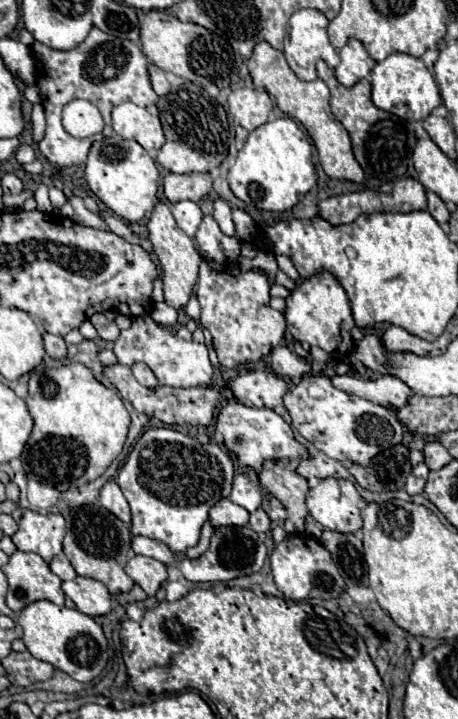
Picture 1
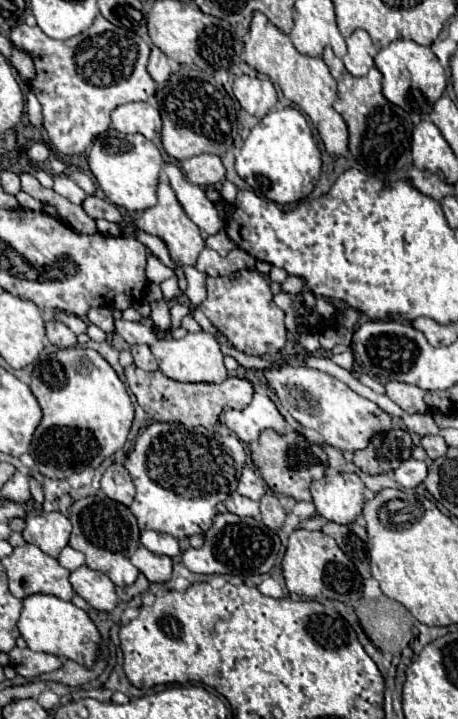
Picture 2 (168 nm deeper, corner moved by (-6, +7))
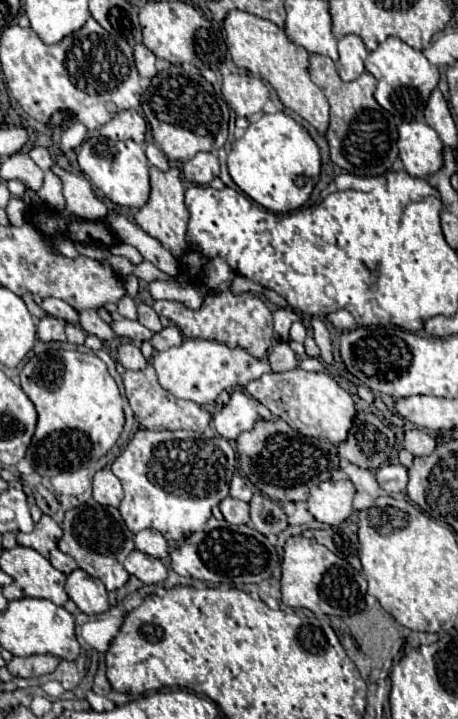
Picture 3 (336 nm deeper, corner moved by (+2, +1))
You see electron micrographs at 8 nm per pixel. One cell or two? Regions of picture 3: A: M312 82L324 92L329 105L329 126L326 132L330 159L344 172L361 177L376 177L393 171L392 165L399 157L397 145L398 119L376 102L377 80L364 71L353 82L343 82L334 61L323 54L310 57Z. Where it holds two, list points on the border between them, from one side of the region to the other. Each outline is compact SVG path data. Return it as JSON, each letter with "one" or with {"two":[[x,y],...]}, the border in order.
{"A":"one"}

